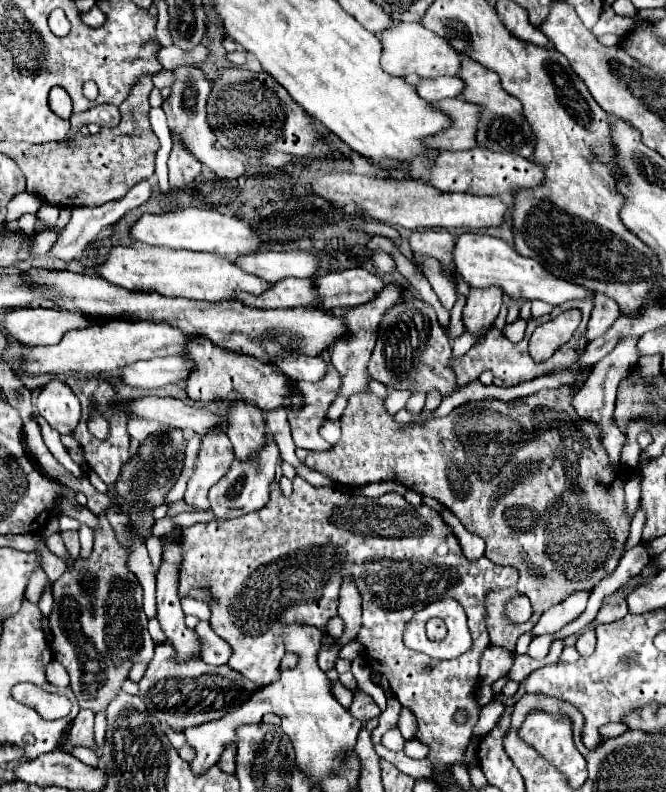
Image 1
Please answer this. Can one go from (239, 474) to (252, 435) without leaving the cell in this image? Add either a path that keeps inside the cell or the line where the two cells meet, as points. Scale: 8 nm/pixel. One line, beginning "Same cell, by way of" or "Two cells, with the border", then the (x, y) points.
Two cells, with the border (235, 459), (245, 462), (257, 460), (259, 452), (262, 452), (262, 449), (267, 445), (267, 438), (269, 437)

